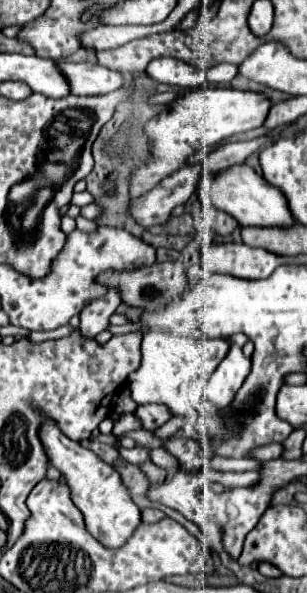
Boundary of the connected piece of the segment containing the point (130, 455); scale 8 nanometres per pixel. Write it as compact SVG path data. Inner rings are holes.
M117 447L117 451L119 451L119 455L125 459L125 461L129 461L129 463L143 463L143 461L147 461L149 459L149 453L147 453L147 449L141 449L141 447L133 447L133 449L123 449L123 447Z

